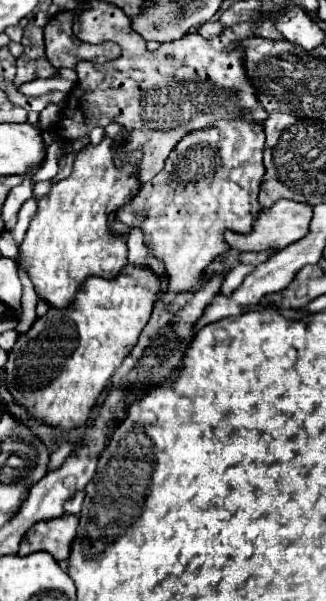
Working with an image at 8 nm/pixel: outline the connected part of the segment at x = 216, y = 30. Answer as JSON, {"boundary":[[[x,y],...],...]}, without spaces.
{"boundary":[[[206,22],[206,24],[202,24],[200,28],[198,28],[198,34],[202,36],[202,38],[214,38],[216,34],[220,34],[222,32],[222,24],[220,22]]]}

